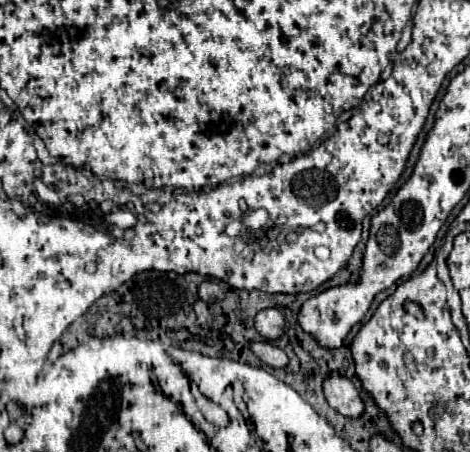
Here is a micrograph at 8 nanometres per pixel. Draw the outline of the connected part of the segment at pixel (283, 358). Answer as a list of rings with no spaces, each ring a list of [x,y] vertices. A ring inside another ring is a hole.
[[[253,343],[251,345],[251,349],[253,349],[253,353],[265,363],[265,365],[269,365],[269,367],[285,367],[287,365],[287,355],[285,355],[285,351],[281,351],[277,345],[273,345],[273,343]]]

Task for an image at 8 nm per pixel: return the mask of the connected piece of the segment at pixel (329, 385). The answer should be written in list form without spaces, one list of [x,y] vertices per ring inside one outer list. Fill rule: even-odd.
[[[331,375],[325,383],[325,397],[333,409],[337,409],[341,415],[347,417],[359,417],[363,413],[363,403],[359,399],[359,393],[355,385],[341,375]]]

